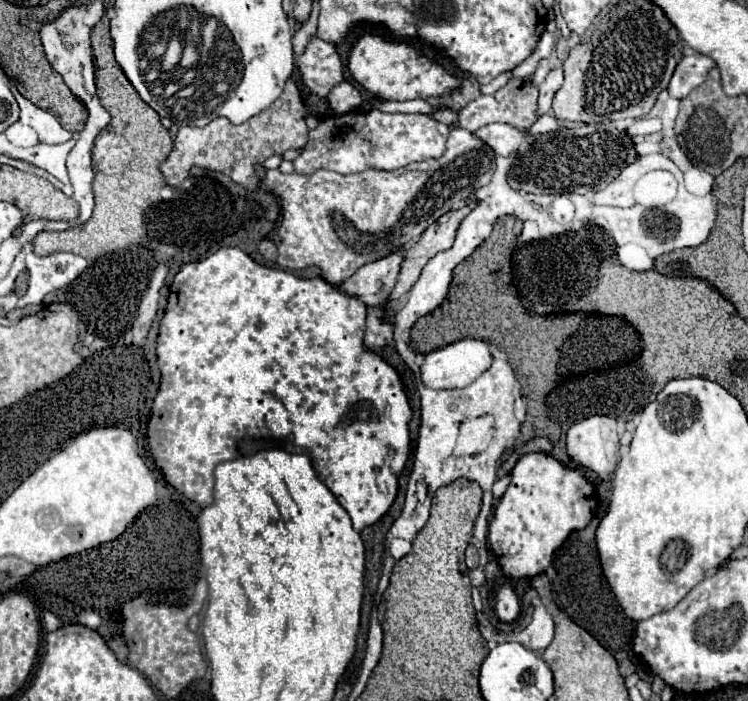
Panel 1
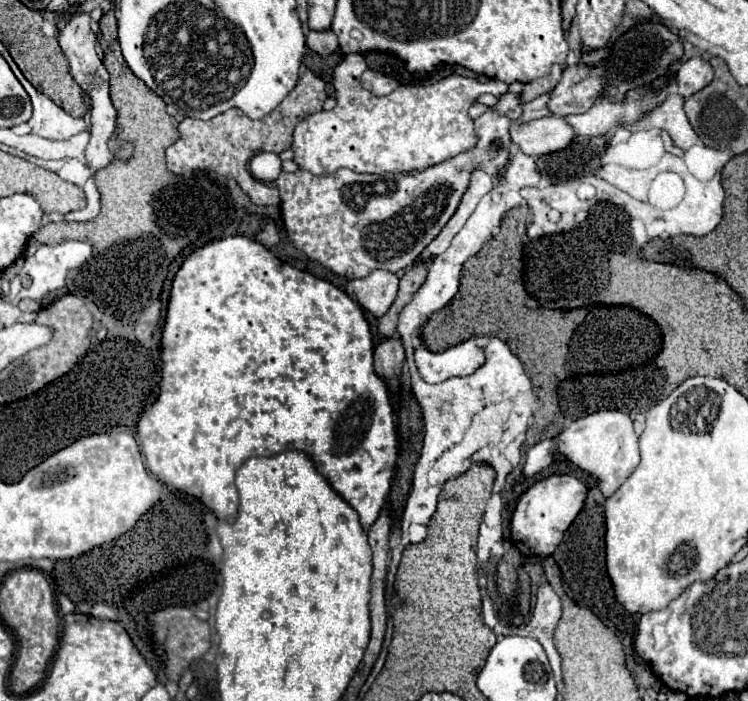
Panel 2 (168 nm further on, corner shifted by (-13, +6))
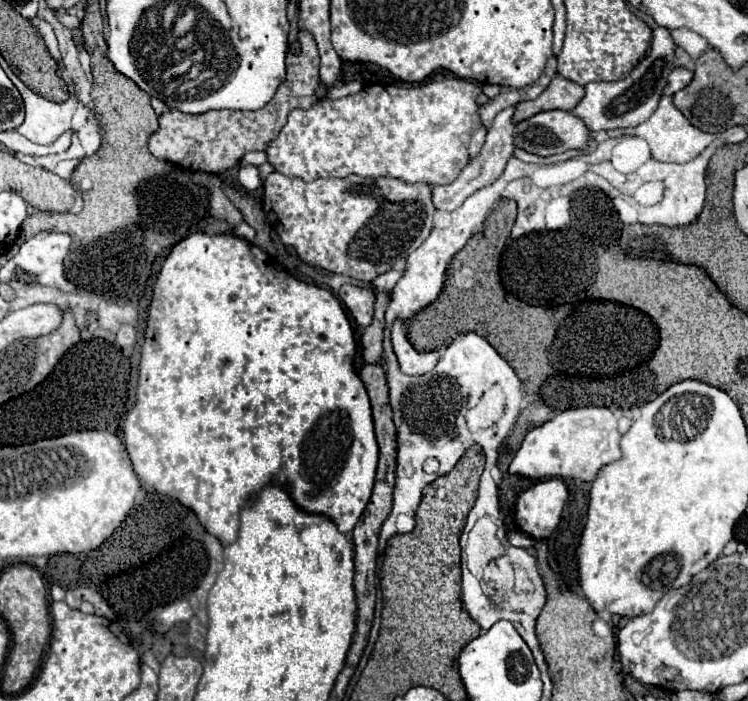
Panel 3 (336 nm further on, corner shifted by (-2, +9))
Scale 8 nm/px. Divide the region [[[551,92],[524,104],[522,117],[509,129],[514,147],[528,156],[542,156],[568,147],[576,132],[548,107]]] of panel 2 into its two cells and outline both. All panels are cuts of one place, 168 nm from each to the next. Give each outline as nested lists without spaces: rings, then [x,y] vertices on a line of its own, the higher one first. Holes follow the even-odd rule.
[[[551,92],[539,95],[533,101],[524,104],[522,117],[518,119],[518,123],[525,123],[525,121],[538,119],[541,117],[553,117],[554,113],[548,107],[548,100],[550,100]]]
[[[560,116],[513,122],[509,129],[514,147],[528,156],[542,156],[568,147],[576,132]]]

